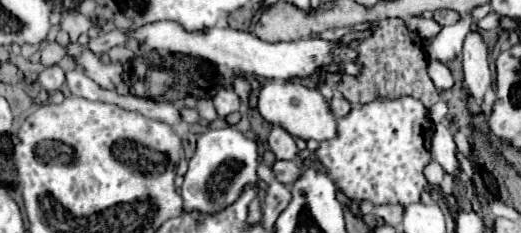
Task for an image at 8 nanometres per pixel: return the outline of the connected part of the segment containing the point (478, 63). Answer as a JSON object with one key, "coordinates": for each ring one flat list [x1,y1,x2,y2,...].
{"coordinates":[[469,32,465,38,463,72,465,72,465,82,471,90,471,94,477,100,483,100,487,90,493,84,493,76,491,76,491,68,489,68,487,46,483,44,483,40,477,32]]}

